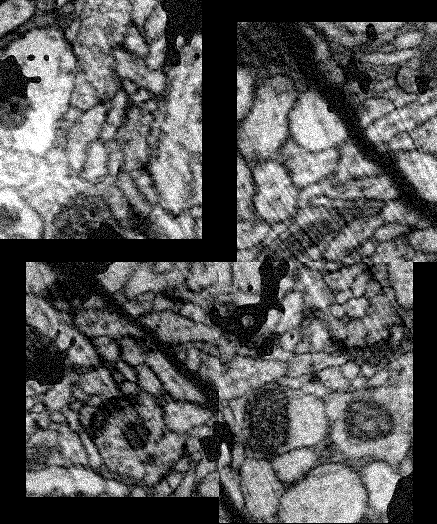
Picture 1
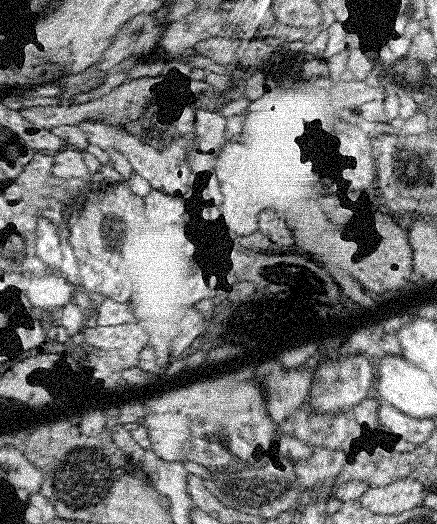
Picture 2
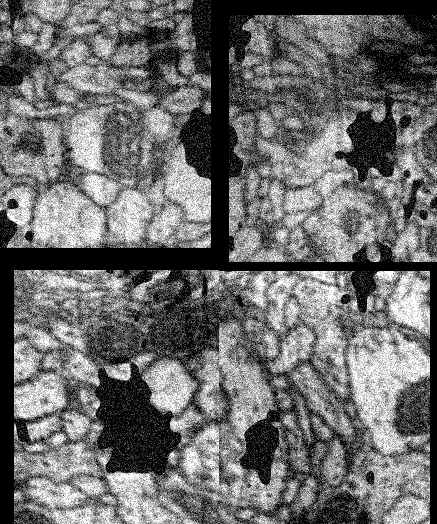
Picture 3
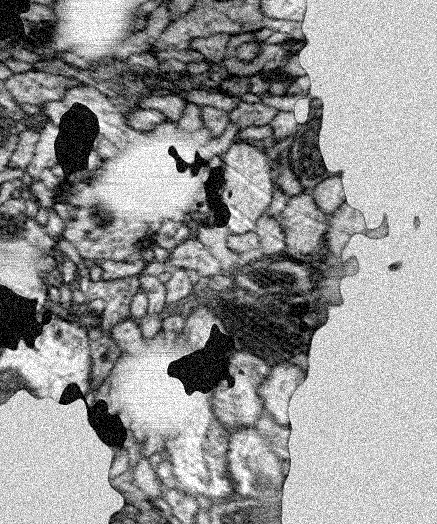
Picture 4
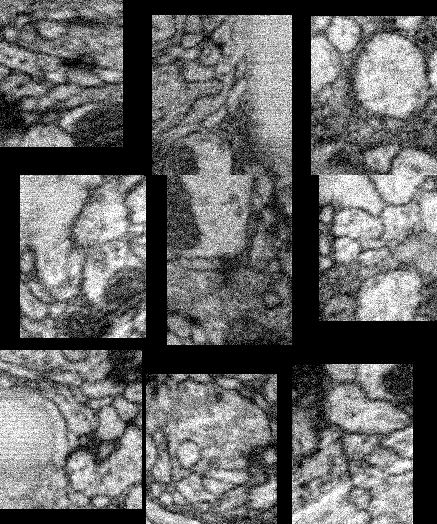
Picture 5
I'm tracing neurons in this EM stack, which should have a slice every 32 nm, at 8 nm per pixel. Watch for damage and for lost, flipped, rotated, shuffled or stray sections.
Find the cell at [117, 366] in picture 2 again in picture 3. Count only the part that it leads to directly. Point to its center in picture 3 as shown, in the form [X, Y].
[328, 359]

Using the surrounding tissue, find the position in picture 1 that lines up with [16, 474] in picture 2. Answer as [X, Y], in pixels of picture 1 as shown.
[15, 220]

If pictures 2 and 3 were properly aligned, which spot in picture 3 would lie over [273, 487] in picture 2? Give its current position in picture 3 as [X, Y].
[180, 494]

